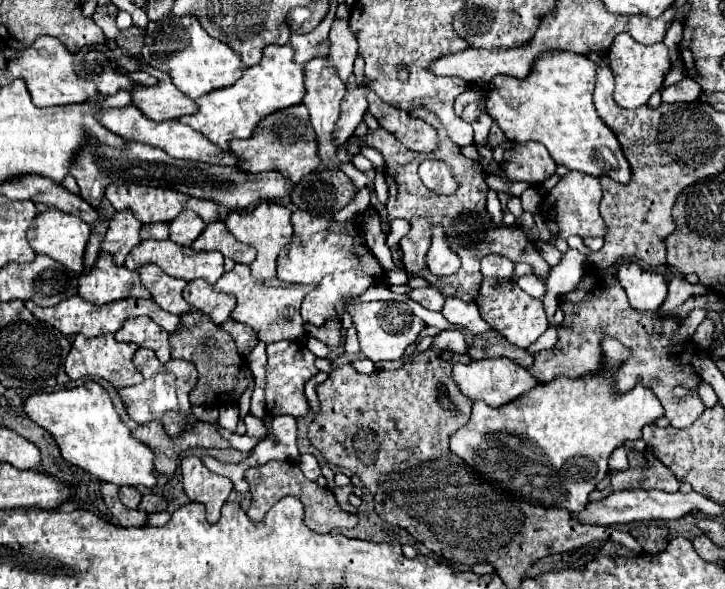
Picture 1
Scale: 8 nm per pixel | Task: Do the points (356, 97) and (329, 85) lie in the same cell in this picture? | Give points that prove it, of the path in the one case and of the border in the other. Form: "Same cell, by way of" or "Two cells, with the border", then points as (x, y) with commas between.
Two cells, with the border (340, 148), (333, 142), (333, 132), (340, 114), (340, 103), (342, 102), (342, 99), (345, 97), (347, 91)

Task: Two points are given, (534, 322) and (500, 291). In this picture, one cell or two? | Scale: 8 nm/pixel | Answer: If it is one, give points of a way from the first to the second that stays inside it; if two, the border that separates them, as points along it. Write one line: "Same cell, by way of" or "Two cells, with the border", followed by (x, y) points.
Same cell, by way of (509, 316)

